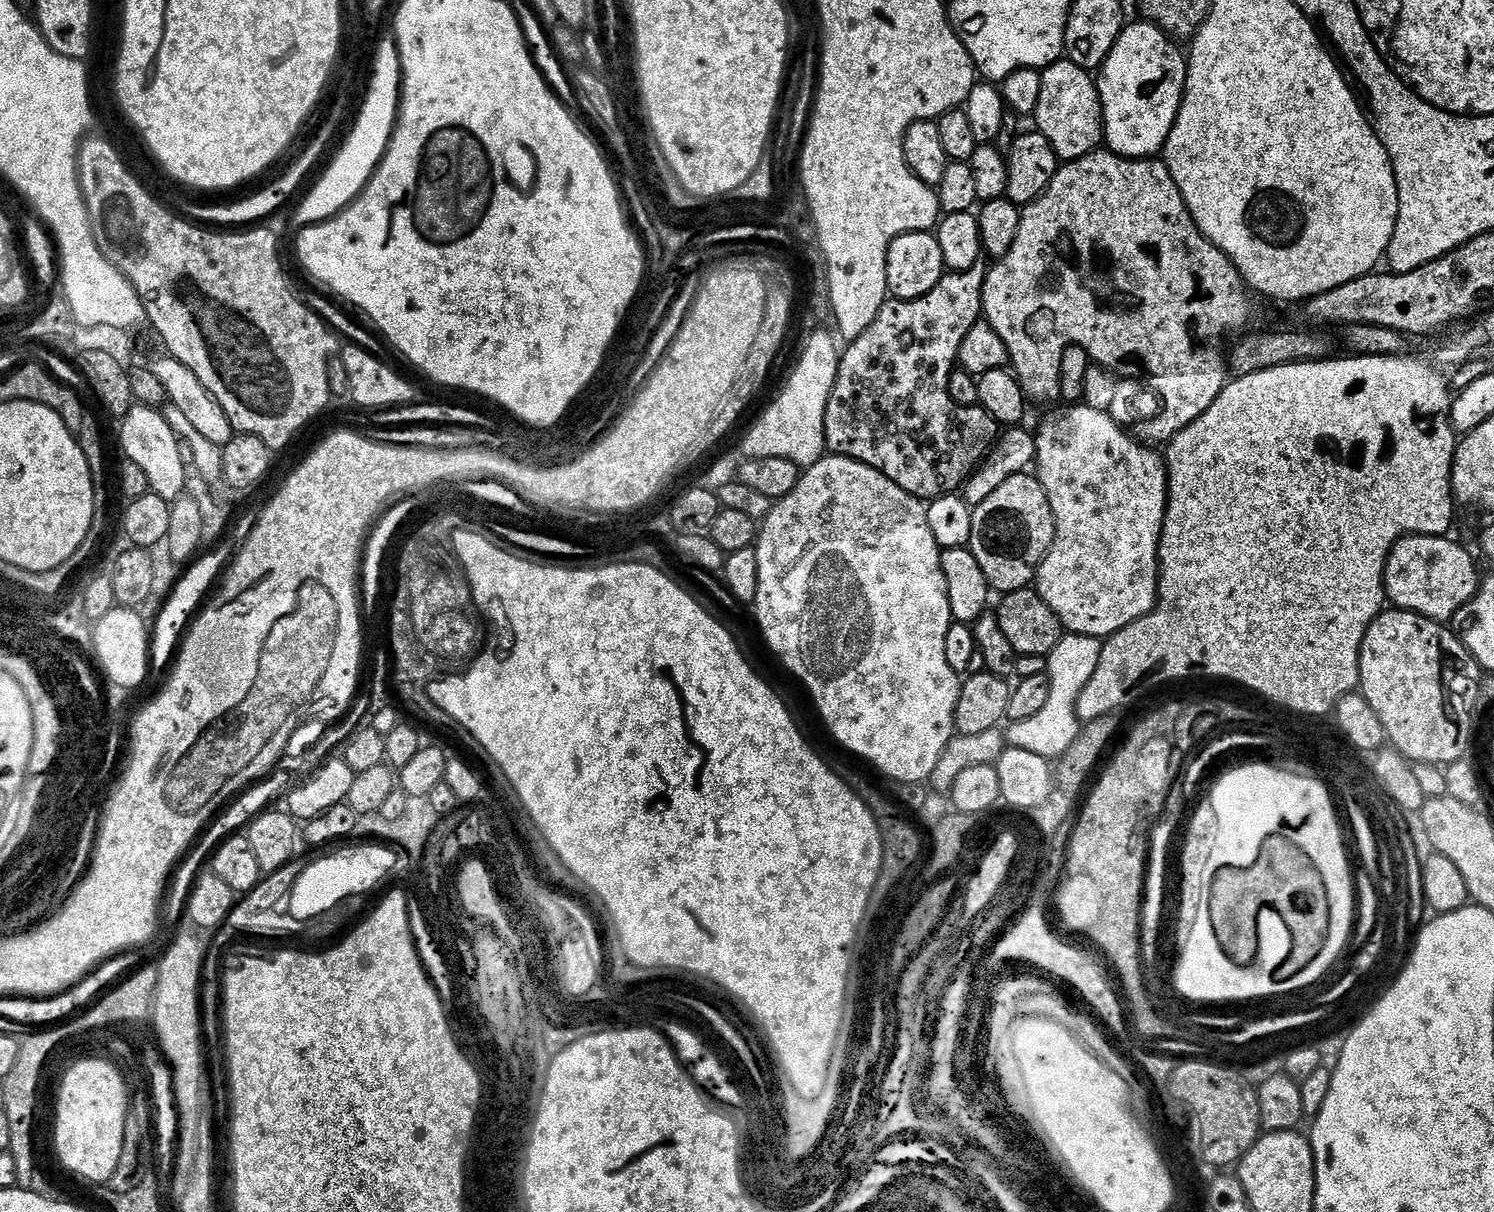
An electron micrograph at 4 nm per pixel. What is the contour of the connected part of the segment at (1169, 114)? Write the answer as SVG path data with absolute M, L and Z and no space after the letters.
M1151 22L1129 23L1121 28L1120 36L1098 69L1094 83L1100 99L1102 117L1102 140L1107 151L1115 156L1126 156L1129 160L1143 160L1157 155L1164 147L1164 140L1170 134L1176 111L1180 109L1180 97L1184 91L1186 60L1172 49L1164 29Z

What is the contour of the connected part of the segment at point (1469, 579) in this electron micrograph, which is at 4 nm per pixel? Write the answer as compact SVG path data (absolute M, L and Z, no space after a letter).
M1405 536L1391 545L1382 564L1382 588L1397 609L1439 621L1440 616L1454 611L1460 600L1468 602L1475 597L1478 579L1472 556L1450 541L1442 536Z

